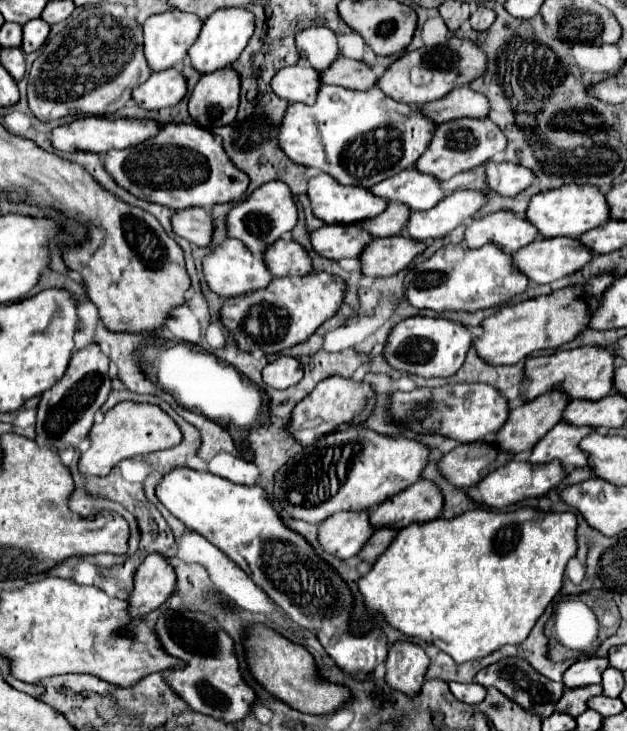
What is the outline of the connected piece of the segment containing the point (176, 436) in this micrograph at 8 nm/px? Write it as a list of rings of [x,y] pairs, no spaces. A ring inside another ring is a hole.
[[[121,402],[115,408],[111,408],[101,424],[93,424],[89,436],[91,448],[83,452],[79,458],[79,470],[85,476],[107,476],[111,468],[125,458],[167,450],[181,442],[181,430],[167,412],[163,412],[155,404],[135,404],[135,402]]]

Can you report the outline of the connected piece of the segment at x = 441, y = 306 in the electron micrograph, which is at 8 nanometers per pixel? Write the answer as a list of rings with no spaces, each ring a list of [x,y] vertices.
[[[445,244],[431,258],[415,264],[405,276],[405,296],[417,308],[443,310],[465,310],[475,312],[511,302],[517,294],[523,294],[529,286],[529,278],[513,264],[513,256],[499,250],[495,244],[481,248],[469,248],[461,244]]]

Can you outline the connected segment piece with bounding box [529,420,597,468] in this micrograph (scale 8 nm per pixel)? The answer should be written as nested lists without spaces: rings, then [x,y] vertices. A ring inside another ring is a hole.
[[[561,420],[531,452],[529,462],[533,464],[547,464],[555,458],[559,458],[567,468],[573,466],[587,466],[587,454],[581,452],[579,442],[589,436],[591,432],[597,432],[595,428],[575,426],[565,420]]]

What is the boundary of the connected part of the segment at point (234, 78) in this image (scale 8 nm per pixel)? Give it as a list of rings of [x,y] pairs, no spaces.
[[[233,68],[203,74],[189,98],[189,114],[201,126],[225,126],[237,116],[241,76]]]

